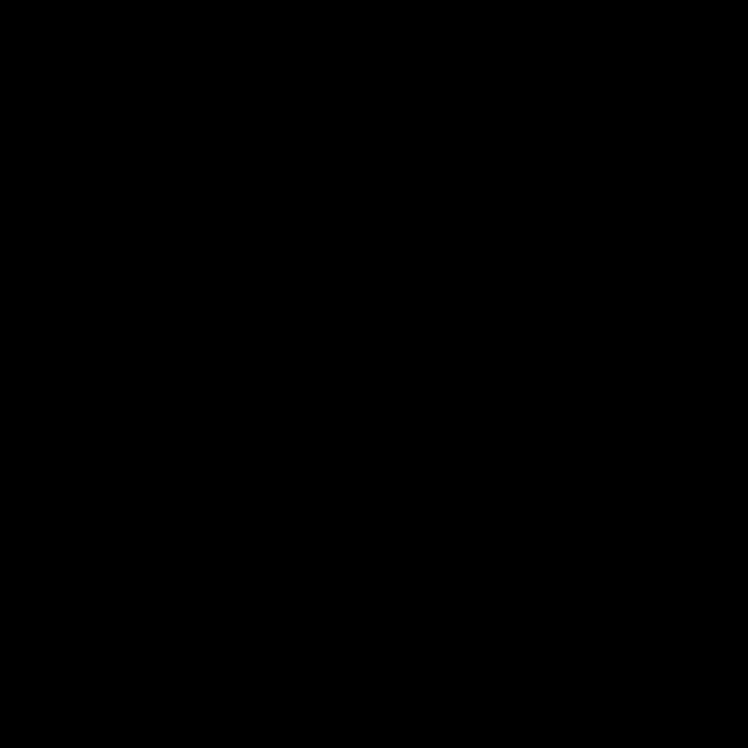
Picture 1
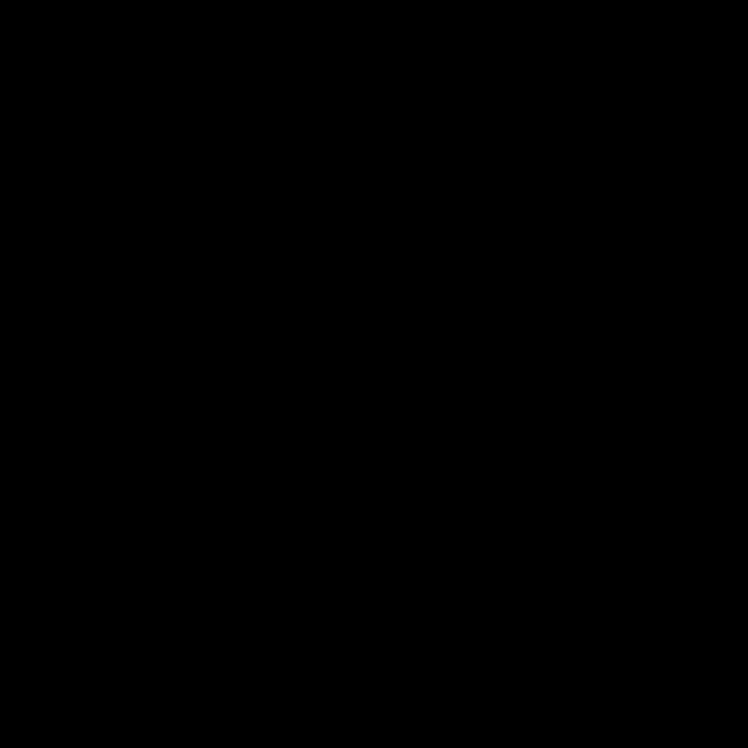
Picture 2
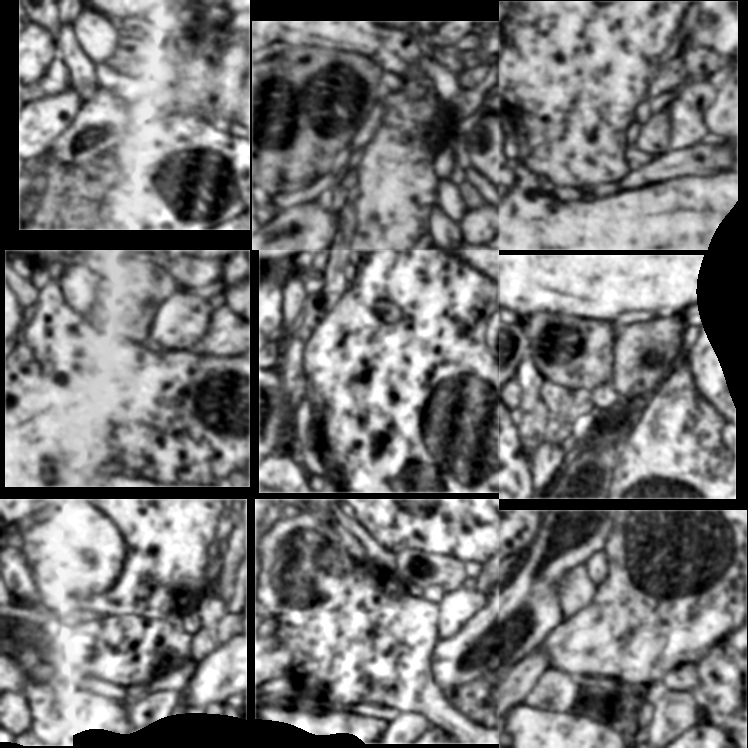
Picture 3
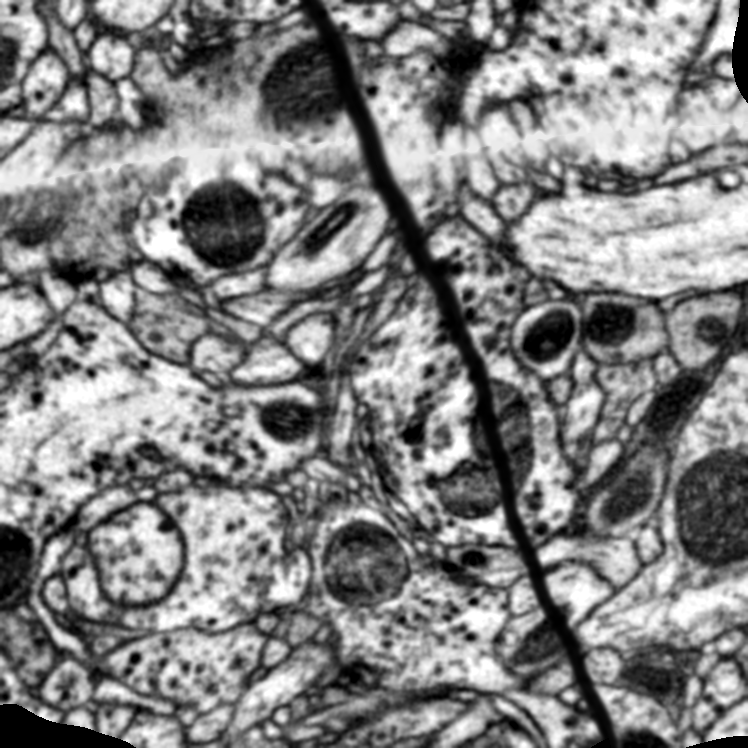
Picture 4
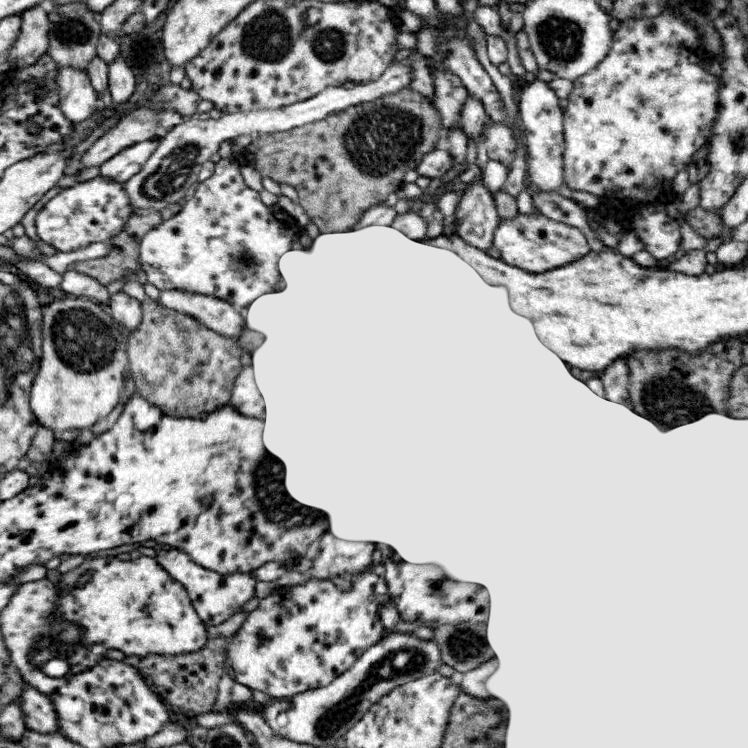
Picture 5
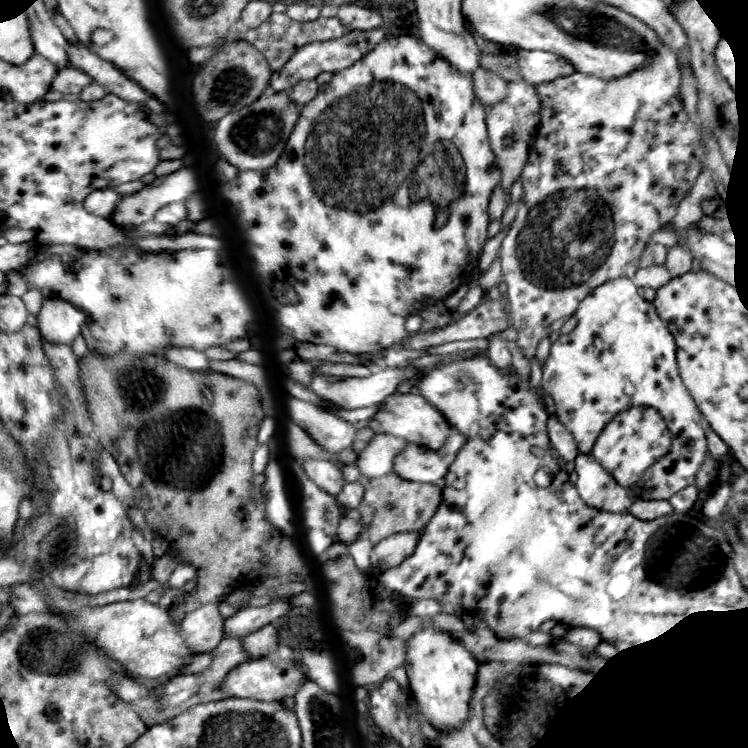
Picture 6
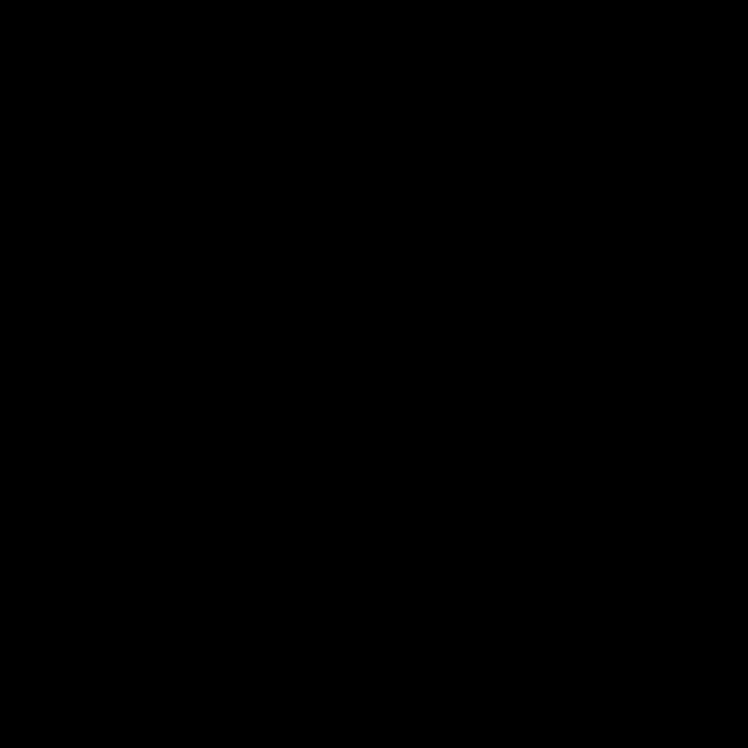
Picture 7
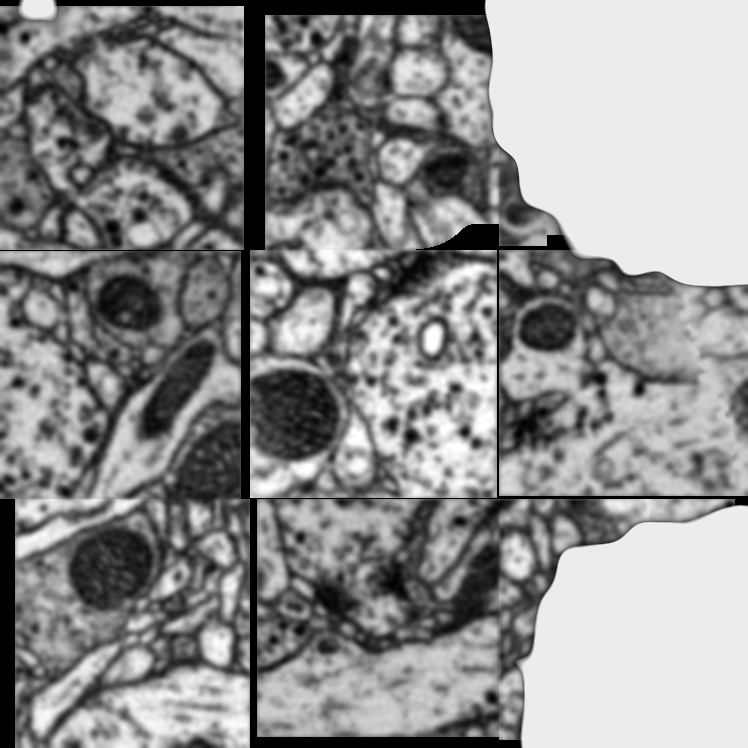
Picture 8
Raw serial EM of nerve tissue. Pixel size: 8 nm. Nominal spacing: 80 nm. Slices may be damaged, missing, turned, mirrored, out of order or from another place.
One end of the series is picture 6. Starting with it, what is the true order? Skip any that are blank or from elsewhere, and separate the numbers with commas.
6, 4, 3, 8, 5

